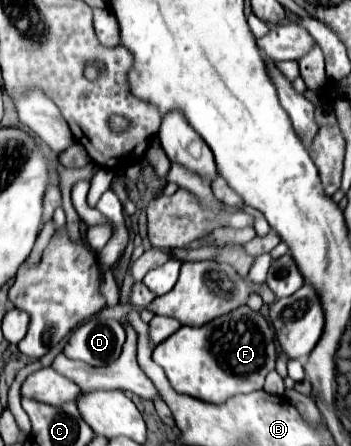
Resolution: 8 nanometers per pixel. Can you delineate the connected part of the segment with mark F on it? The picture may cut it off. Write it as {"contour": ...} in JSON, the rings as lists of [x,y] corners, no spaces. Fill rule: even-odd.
{"contour":[[[243,305],[243,307],[231,311],[223,317],[213,319],[207,325],[201,325],[201,327],[187,327],[185,325],[185,327],[181,327],[167,341],[161,341],[155,347],[153,361],[163,367],[171,387],[177,393],[191,395],[199,401],[223,403],[223,401],[227,401],[227,397],[263,389],[267,373],[275,369],[275,333],[273,333],[269,321],[259,311],[251,311],[247,305]]]}

